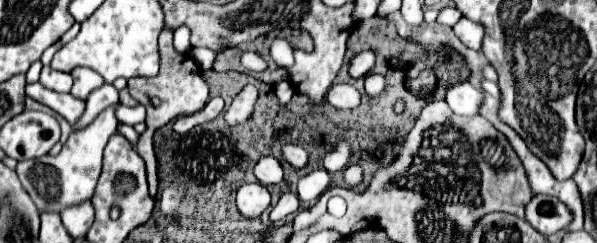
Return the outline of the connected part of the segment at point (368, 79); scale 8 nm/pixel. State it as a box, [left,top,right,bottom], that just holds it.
[364,73,386,97]

